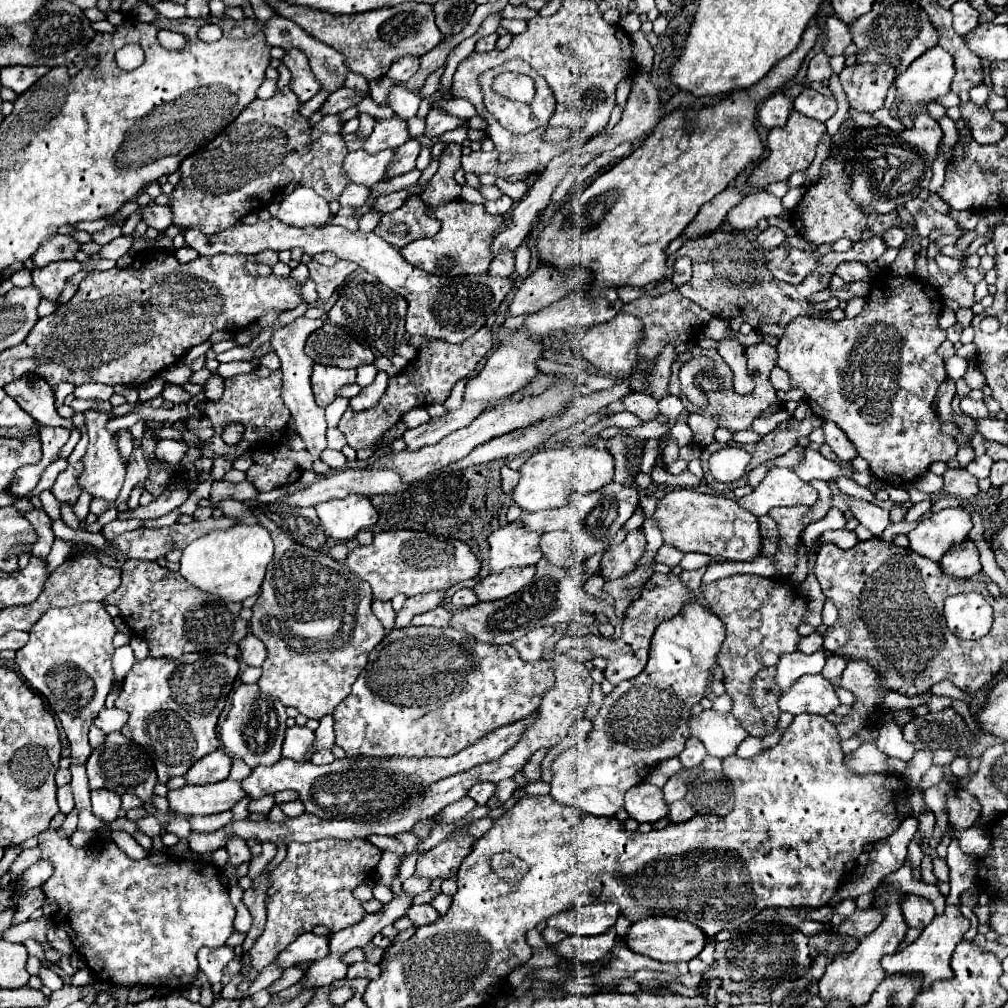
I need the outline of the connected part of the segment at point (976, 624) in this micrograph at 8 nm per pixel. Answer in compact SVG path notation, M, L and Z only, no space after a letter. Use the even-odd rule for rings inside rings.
M958 594L945 600L947 627L961 639L979 639L987 635L993 623L993 609L980 594Z

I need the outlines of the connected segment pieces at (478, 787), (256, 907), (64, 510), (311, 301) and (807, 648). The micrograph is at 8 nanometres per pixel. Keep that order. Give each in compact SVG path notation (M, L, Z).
M475 783L469 789L469 797L473 797L477 801L477 805L487 805L489 797L495 793L495 785L493 783Z
M261 875L259 879L255 879L255 889L247 889L245 895L243 895L243 903L249 907L249 913L253 917L253 923L251 923L251 929L247 933L247 939L243 943L243 959L247 961L249 959L249 949L251 945L261 937L263 929L265 929L265 899L267 899L267 875Z
M63 503L60 508L61 518L66 522L68 526L73 529L77 529L80 525L80 522L76 518L73 507L68 503Z
M308 278L302 289L303 303L313 306L318 300L315 283Z
M813 633L813 635L807 635L807 637L801 637L799 641L799 651L801 653L815 653L823 647L823 637L819 633Z

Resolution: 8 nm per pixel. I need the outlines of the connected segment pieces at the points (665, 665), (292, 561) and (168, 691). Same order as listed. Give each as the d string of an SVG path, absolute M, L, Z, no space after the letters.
M691 601L679 615L661 623L655 629L649 649L647 667L633 679L619 683L605 699L599 715L593 719L593 729L583 743L577 743L563 751L553 763L553 779L551 779L551 797L567 807L577 807L595 817L613 817L623 807L623 795L639 785L647 773L665 759L677 757L683 751L685 741L689 739L689 717L691 707L697 705L705 697L705 687L711 675L713 665L717 663L717 655L721 643L725 639L725 627L701 607L697 601Z
M265 517L263 527L269 529L275 555L267 565L267 575L261 585L257 603L253 605L253 617L249 621L251 633L267 647L267 659L263 661L263 675L259 687L263 693L277 697L285 707L295 707L307 719L321 719L335 711L335 707L349 695L361 669L367 665L367 655L385 637L383 625L371 613L371 587L361 579L355 579L335 559L323 551L307 549L291 541L271 519Z
M185 653L181 659L155 659L135 663L135 675L125 677L115 707L129 713L129 721L121 729L145 749L151 749L159 783L166 784L175 775L185 775L195 761L219 747L215 735L217 715L223 711L225 699L233 689L239 673L235 657Z

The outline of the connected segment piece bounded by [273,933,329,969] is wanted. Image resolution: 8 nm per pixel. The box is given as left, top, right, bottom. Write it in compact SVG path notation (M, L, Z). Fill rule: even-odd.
M305 933L305 935L299 935L287 949L283 949L273 963L279 965L281 969L287 969L287 967L293 967L299 963L323 959L323 955L327 955L327 951L329 951L327 937L315 935L315 933Z

